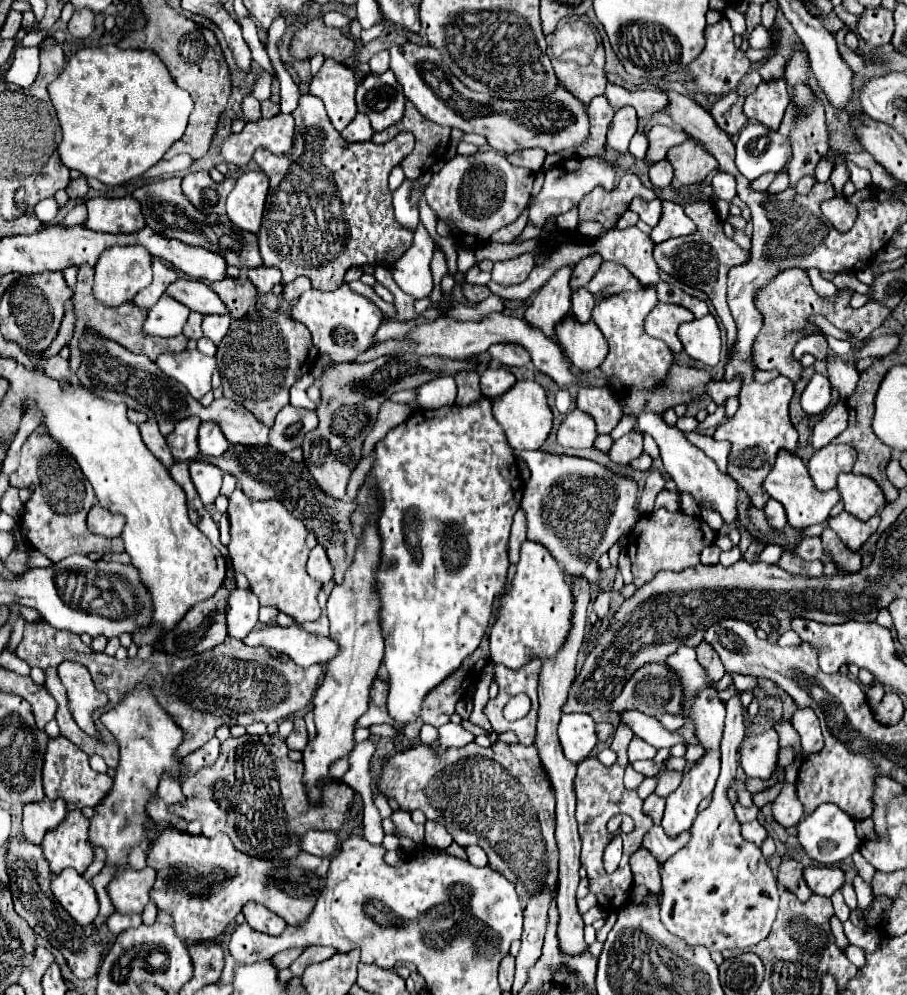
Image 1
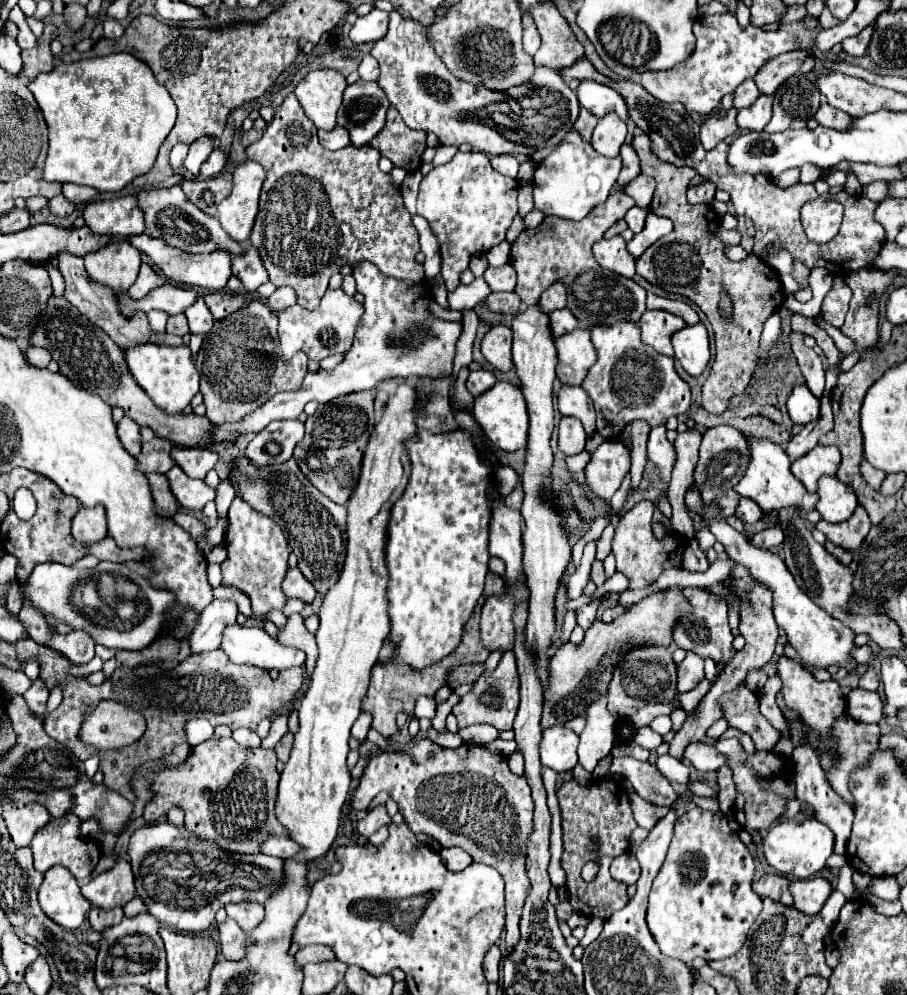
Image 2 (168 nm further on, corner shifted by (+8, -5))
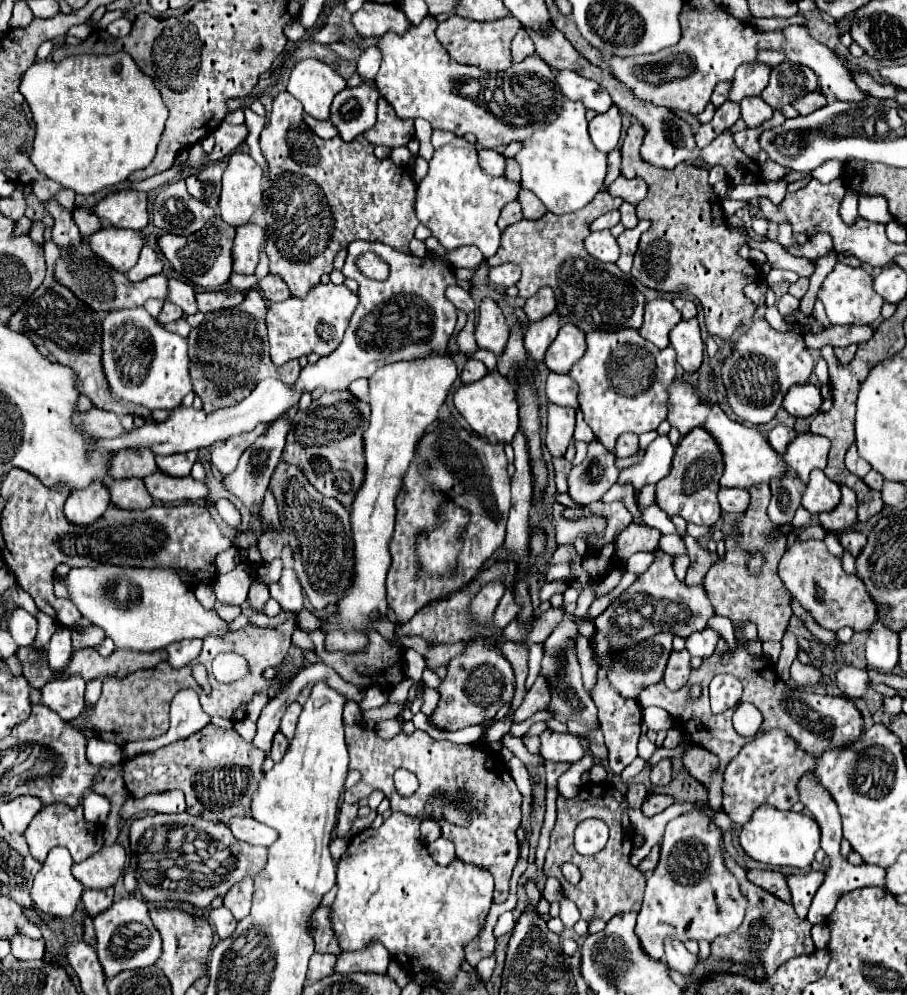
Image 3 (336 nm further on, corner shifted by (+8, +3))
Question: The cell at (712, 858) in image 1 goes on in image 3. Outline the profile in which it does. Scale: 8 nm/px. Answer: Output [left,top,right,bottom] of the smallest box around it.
[636,811,746,959]

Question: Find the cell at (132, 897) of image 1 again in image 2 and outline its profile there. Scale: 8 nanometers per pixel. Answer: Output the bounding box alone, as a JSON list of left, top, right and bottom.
[82,859,136,909]

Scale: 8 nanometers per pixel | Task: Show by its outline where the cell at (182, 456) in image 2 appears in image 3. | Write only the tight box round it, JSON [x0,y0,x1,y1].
[156,451,198,477]

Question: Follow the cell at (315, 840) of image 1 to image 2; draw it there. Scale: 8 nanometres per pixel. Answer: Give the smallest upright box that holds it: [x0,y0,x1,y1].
[260,837,302,859]

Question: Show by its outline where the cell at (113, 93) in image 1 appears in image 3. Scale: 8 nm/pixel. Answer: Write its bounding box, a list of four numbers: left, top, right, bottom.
[20,53,168,195]

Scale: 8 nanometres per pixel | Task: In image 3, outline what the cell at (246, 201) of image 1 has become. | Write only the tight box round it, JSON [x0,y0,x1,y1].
[220,151,262,227]

